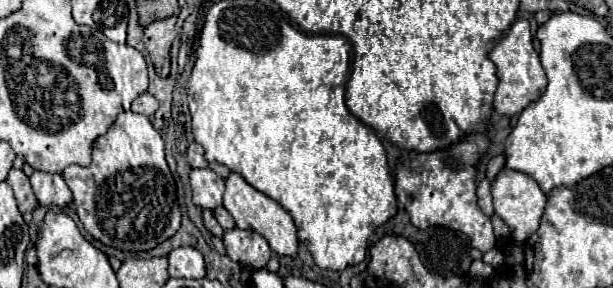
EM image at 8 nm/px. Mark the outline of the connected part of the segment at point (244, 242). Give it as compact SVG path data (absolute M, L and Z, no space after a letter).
M241 228L227 230L223 236L223 244L231 260L251 264L253 268L265 268L271 258L269 242L253 230L241 230Z

